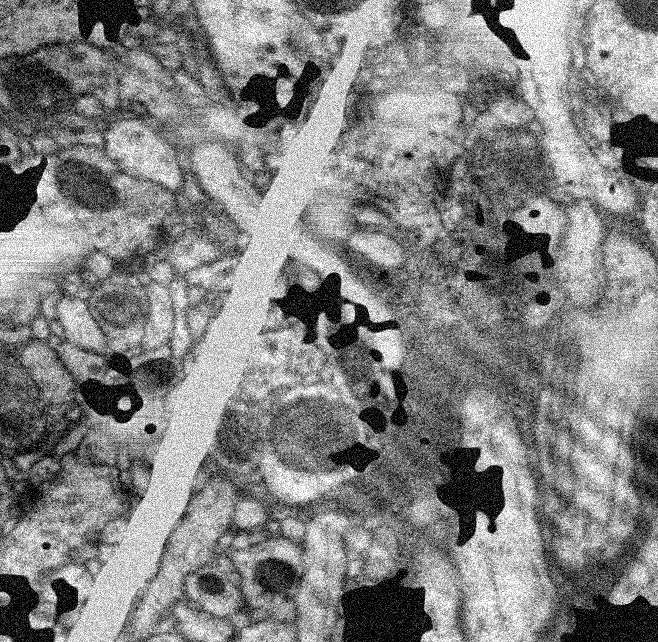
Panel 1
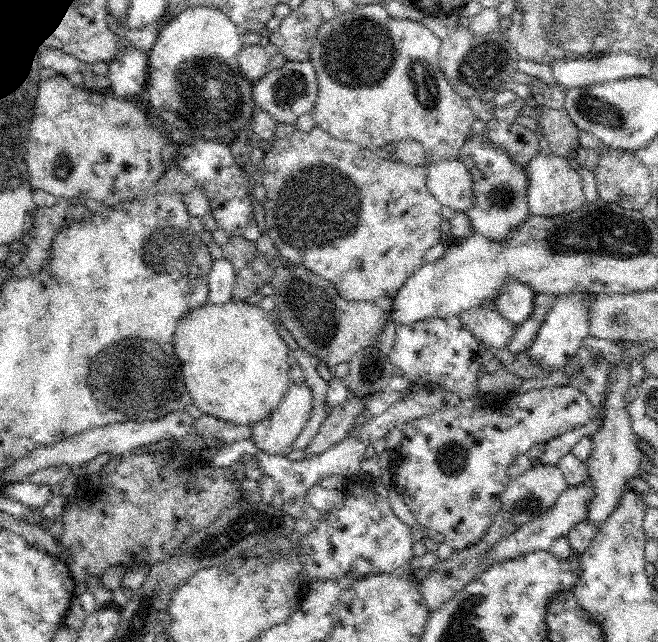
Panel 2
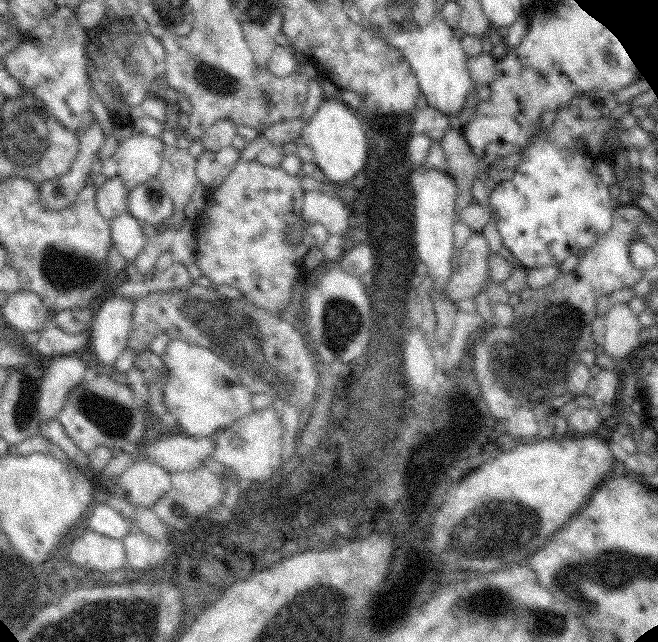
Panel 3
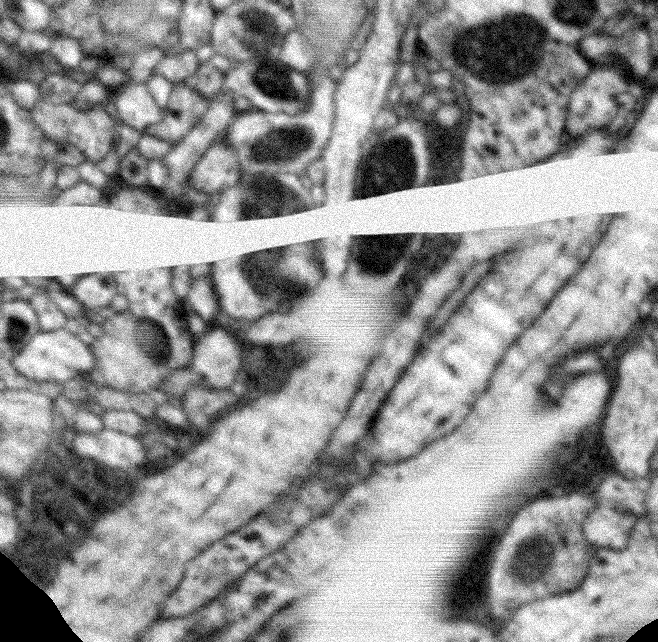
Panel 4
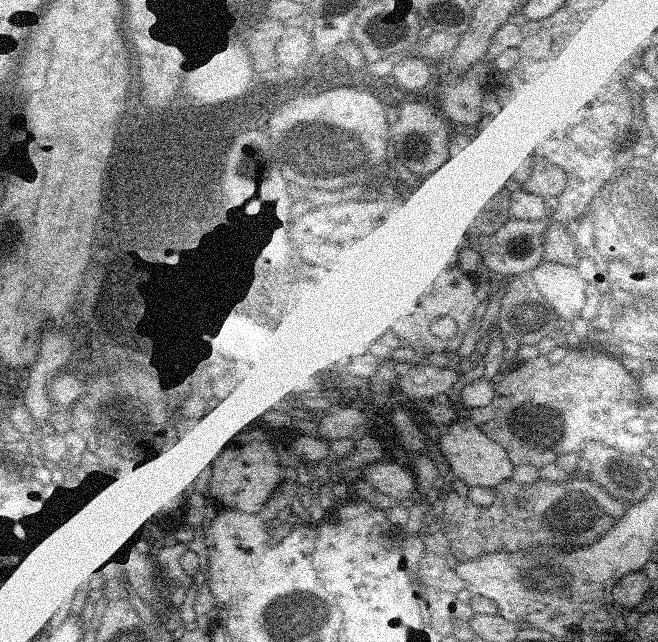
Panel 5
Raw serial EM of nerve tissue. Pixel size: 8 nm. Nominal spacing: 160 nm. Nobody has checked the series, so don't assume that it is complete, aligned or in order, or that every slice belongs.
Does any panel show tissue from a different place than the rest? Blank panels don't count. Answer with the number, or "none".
2

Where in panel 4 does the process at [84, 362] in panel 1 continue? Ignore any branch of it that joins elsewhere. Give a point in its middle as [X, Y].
[196, 14]

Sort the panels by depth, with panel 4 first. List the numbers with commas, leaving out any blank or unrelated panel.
4, 1, 5, 3

